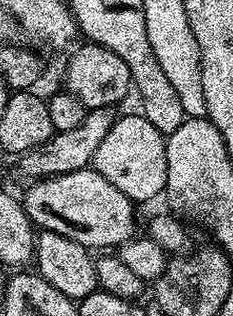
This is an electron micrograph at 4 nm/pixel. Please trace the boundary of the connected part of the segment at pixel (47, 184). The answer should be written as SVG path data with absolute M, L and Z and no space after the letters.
M86 168L61 176L39 178L26 186L29 187L25 190L23 205L34 227L59 232L59 236L67 236L67 240L75 240L75 244L90 251L120 248L138 233L134 202L123 196L123 192L97 170Z

